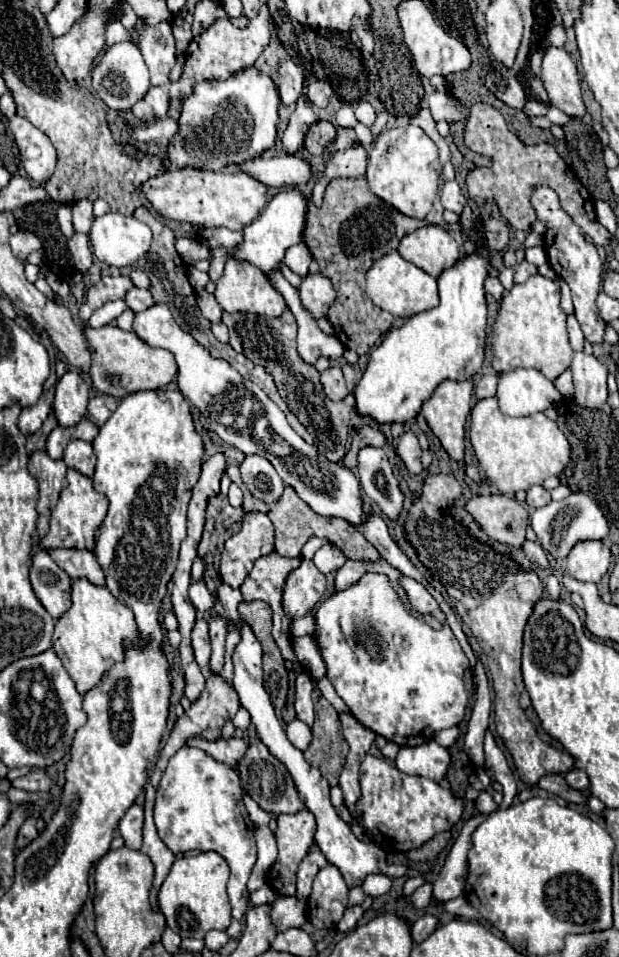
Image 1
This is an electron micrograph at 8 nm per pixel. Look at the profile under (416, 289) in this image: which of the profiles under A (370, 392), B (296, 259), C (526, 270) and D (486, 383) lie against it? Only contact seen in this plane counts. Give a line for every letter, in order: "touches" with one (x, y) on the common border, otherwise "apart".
A: touches (429, 308)
B: apart
C: apart
D: apart

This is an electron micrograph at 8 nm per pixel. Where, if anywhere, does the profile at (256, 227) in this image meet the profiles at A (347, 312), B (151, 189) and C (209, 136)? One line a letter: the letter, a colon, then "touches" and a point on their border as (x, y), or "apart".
A: touches (304, 223)
B: touches (258, 215)
C: apart

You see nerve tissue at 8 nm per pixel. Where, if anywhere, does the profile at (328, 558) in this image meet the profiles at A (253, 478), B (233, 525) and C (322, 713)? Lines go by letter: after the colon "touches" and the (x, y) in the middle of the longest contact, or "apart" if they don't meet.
A: apart
B: apart
C: apart

